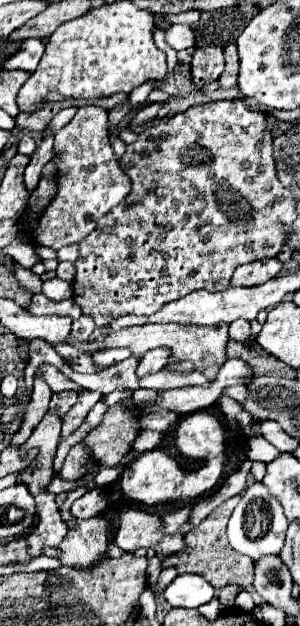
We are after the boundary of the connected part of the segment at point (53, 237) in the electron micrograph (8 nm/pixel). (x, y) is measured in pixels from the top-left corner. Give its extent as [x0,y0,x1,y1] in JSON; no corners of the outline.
[30,107,130,249]

